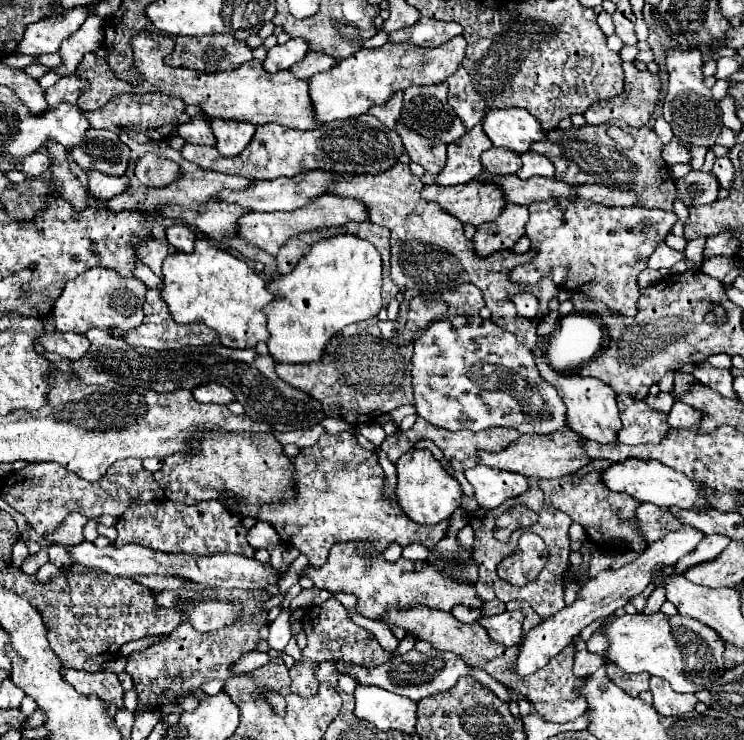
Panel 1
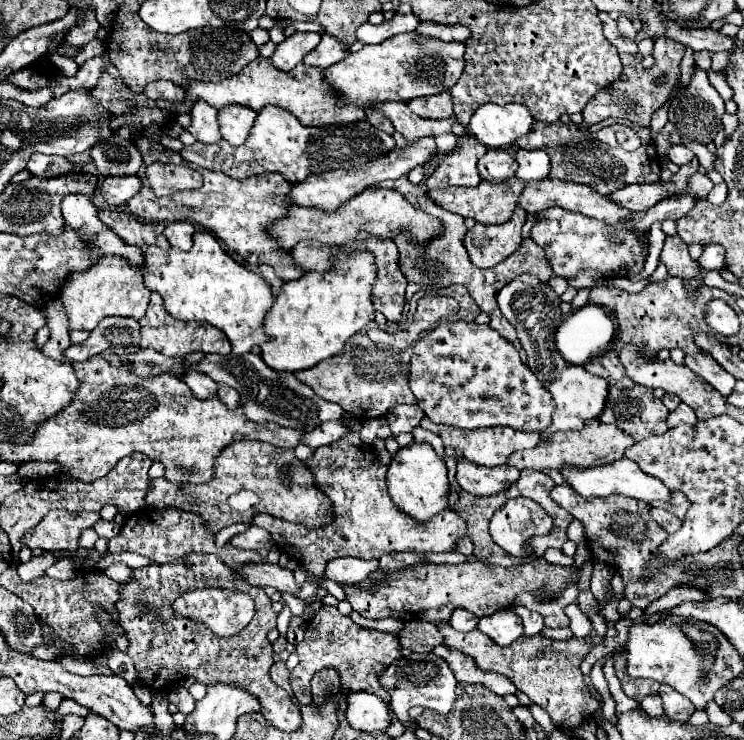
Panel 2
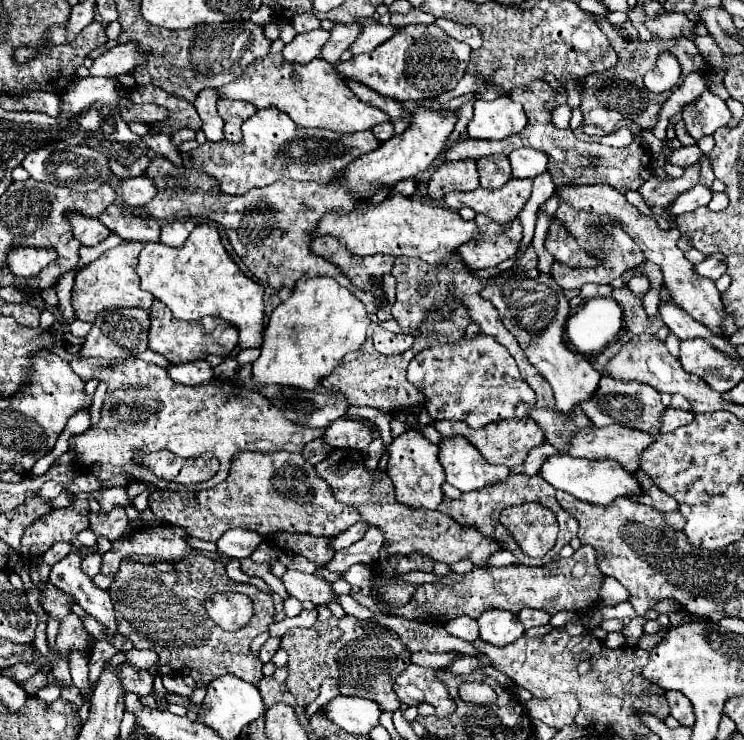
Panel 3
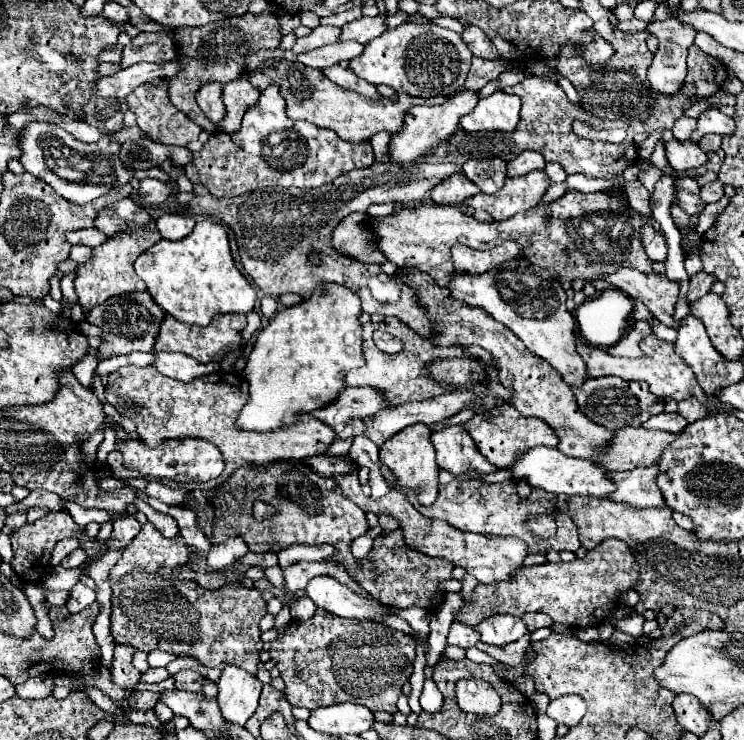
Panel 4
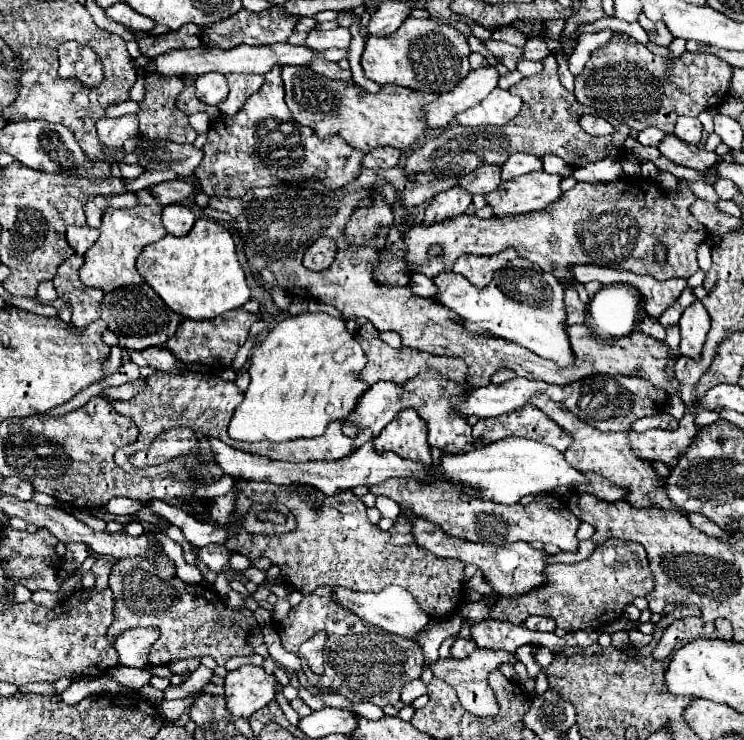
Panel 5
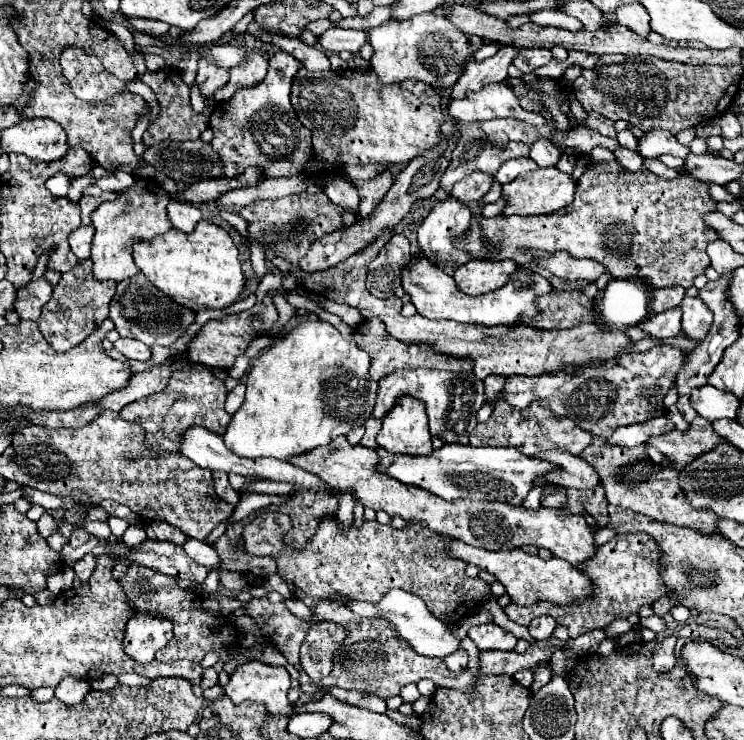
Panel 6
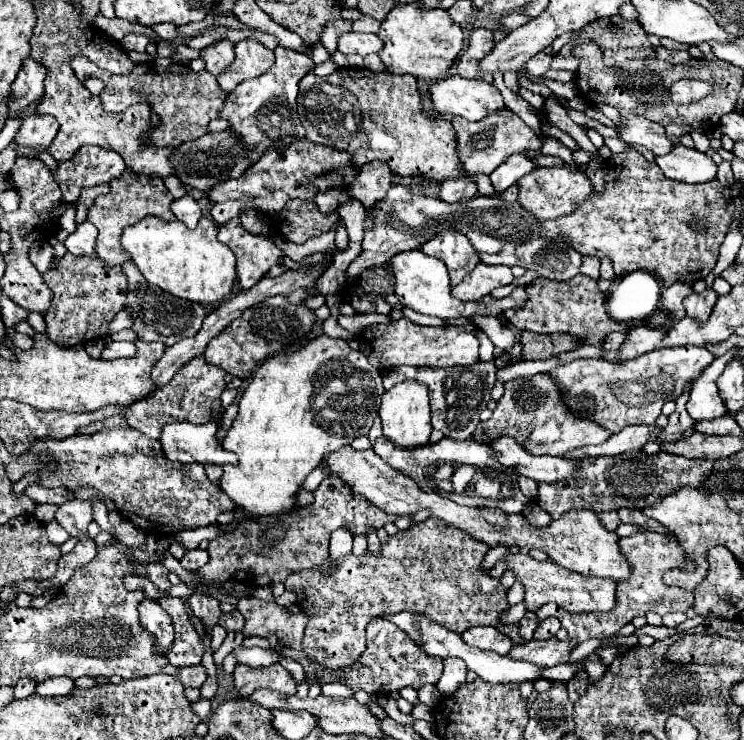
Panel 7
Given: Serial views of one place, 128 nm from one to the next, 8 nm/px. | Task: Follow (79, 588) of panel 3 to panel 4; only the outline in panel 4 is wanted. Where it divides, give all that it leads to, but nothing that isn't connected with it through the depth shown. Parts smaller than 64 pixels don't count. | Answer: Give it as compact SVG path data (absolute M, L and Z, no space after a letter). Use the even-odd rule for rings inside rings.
M74 550L72 554L68 554L64 560L62 560L62 566L64 568L76 568L76 566L80 566L82 562L86 560L86 554L84 554L84 550Z

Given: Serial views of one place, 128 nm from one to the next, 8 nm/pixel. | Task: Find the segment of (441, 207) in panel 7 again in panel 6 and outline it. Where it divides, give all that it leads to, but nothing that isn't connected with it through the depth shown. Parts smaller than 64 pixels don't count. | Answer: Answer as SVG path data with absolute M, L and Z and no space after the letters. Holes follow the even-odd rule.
M534 252L534 256L542 268L558 278L594 282L598 276L606 274L606 268L602 264L596 264L596 260L576 260L568 256L568 252L554 252L552 256L544 256L544 252Z

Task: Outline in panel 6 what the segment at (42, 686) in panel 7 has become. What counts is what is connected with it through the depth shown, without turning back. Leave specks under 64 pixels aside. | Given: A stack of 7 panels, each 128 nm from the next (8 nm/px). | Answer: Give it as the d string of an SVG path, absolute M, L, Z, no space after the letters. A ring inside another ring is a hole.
M64 678L56 688L56 698L60 698L60 702L68 704L68 706L78 706L86 692L90 692L90 684L86 680L78 680L78 678Z

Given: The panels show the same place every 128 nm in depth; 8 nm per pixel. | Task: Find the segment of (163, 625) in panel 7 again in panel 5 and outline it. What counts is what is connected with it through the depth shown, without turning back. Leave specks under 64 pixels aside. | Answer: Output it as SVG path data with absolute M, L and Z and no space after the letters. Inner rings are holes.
M132 628L120 634L114 642L118 662L130 668L144 668L148 664L148 650L158 638L156 628Z

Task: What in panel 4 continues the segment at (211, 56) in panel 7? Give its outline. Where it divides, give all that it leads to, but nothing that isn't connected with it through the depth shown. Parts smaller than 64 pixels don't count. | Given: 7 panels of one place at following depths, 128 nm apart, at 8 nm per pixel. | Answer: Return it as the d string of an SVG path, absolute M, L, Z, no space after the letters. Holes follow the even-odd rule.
M206 84L204 88L200 88L200 92L196 94L196 102L212 124L218 124L226 116L220 84Z

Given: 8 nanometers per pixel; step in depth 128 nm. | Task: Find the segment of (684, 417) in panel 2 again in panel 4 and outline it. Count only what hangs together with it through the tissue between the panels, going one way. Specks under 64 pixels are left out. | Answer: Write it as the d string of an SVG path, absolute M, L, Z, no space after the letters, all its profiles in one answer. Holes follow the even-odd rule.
M662 412L652 416L652 420L646 420L642 426L650 430L664 430L664 432L680 432L686 426L686 418L682 418L676 412Z

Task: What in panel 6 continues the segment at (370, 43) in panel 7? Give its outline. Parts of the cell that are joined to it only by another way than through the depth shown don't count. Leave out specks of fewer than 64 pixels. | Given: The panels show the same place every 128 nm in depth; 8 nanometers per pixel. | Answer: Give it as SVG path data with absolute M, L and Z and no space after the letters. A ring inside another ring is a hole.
M330 28L322 32L318 38L318 46L326 52L358 52L366 42L366 34L360 30L344 30L344 28Z

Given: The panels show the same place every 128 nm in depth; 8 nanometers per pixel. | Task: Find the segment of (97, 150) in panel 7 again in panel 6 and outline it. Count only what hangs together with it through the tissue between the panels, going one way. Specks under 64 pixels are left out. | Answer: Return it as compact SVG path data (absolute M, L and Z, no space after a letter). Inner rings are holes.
M116 170L112 176L108 178L102 178L98 180L98 186L104 188L104 190L112 190L112 192L122 192L126 188L130 188L134 184L134 176L132 174L126 174L126 172L120 172Z

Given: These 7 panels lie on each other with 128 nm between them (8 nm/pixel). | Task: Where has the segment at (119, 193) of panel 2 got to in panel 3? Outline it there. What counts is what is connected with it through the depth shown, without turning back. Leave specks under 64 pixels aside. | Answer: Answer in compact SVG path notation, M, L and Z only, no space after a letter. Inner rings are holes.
M146 176L124 178L120 182L120 194L122 194L122 204L144 206L148 200L152 200L152 196L156 196L156 186Z

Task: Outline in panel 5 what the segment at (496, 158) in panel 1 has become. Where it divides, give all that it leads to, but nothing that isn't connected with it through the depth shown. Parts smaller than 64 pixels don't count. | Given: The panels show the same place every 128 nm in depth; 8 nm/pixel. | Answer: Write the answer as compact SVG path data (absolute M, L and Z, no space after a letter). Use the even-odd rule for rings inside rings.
M482 162L476 170L468 172L460 180L460 186L472 194L490 194L500 184L502 184L502 168L498 164L488 164L488 162Z

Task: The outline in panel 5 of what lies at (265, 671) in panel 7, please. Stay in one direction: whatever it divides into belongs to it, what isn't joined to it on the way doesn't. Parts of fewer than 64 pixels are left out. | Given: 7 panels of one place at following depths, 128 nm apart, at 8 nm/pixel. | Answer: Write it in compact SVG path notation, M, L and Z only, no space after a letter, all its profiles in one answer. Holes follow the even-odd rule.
M240 666L228 672L224 680L226 690L226 708L236 718L248 718L256 710L264 708L270 700L274 700L276 678L266 674L260 666Z

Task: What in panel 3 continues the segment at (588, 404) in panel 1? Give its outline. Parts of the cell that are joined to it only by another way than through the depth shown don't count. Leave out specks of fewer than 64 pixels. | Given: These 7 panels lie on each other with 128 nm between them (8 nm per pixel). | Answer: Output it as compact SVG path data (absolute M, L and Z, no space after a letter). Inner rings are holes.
M538 268L508 270L498 276L496 286L484 288L482 296L488 298L498 308L504 326L516 336L530 364L552 386L556 398L556 410L560 414L570 416L576 406L592 398L592 394L598 390L598 382L602 376L590 366L590 362L584 356L570 352L564 346L562 334L570 308L562 288L554 282L552 276L540 272ZM544 440L540 446L532 448L524 461L523 474L526 474L526 476L537 474L544 460L549 456L552 456L552 454L556 454L556 448L554 448L548 440Z

